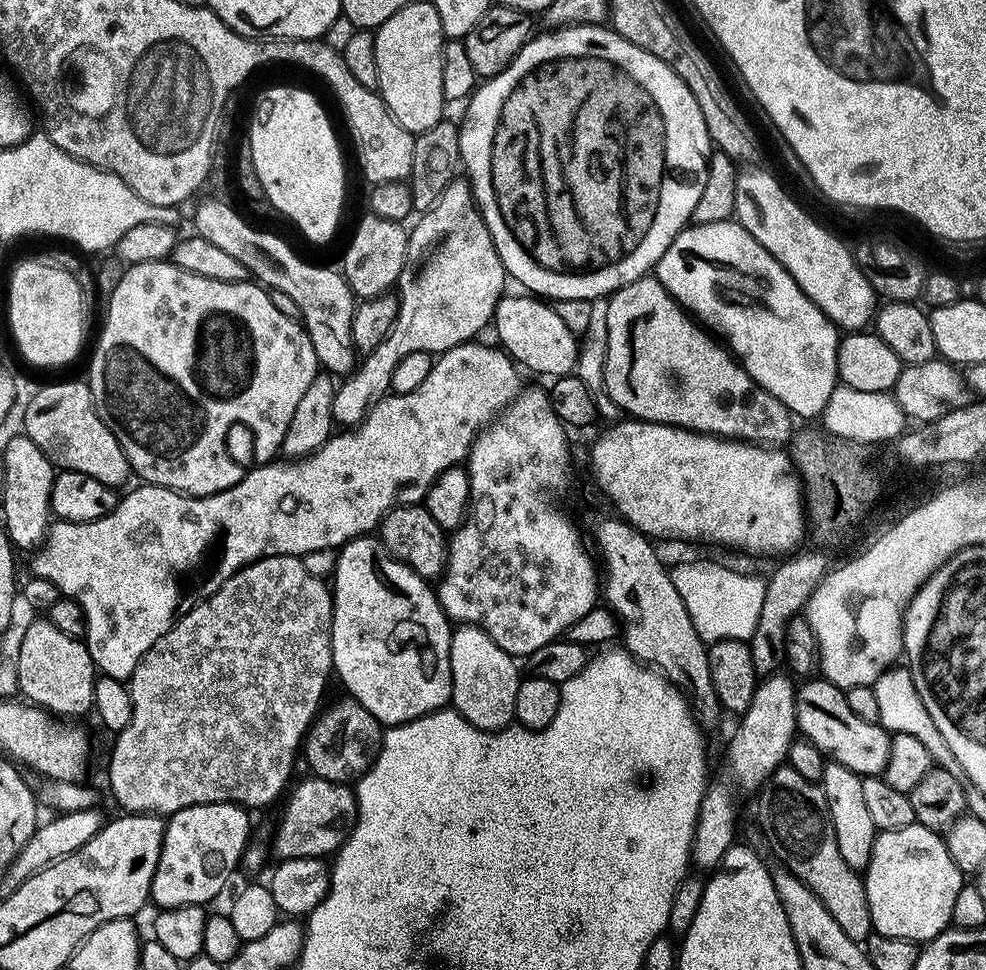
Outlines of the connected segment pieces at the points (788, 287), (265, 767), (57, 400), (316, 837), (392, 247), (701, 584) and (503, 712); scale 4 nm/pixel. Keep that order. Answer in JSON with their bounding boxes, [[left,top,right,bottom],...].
[[656,220,841,417],[108,556,333,818],[23,379,130,489],[272,776,356,859],[342,213,408,299],[671,560,763,641],[450,625,522,732]]

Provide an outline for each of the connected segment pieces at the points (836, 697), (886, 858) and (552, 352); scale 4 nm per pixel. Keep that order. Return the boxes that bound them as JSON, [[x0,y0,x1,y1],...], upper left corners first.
[[796,678,891,776],[862,823,966,942],[494,294,578,378]]

